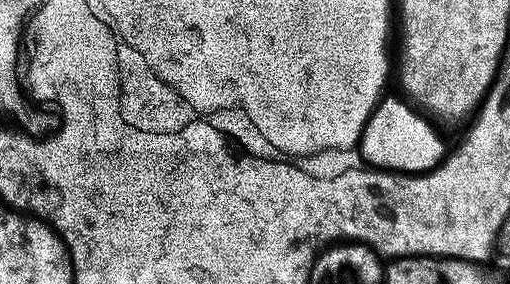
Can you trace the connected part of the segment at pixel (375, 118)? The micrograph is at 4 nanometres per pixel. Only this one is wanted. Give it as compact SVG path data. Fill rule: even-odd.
M386 96L367 118L361 160L369 167L392 173L427 173L443 162L446 156L444 142L434 130L434 124L405 99L402 100Z

